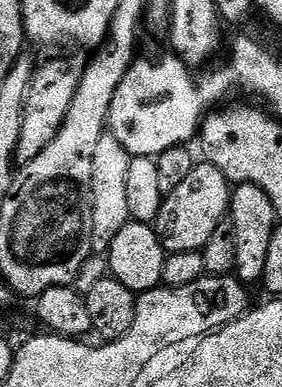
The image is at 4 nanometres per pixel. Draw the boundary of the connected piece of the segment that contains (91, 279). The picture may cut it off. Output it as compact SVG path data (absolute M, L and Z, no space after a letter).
M105 132L99 139L99 147L95 147L93 166L91 167L91 204L93 206L93 251L92 256L86 261L79 271L75 288L77 292L84 295L95 287L107 276L109 267L108 254L115 235L127 224L130 224L129 207L127 205L127 175L131 158L129 152L118 143L110 132Z

